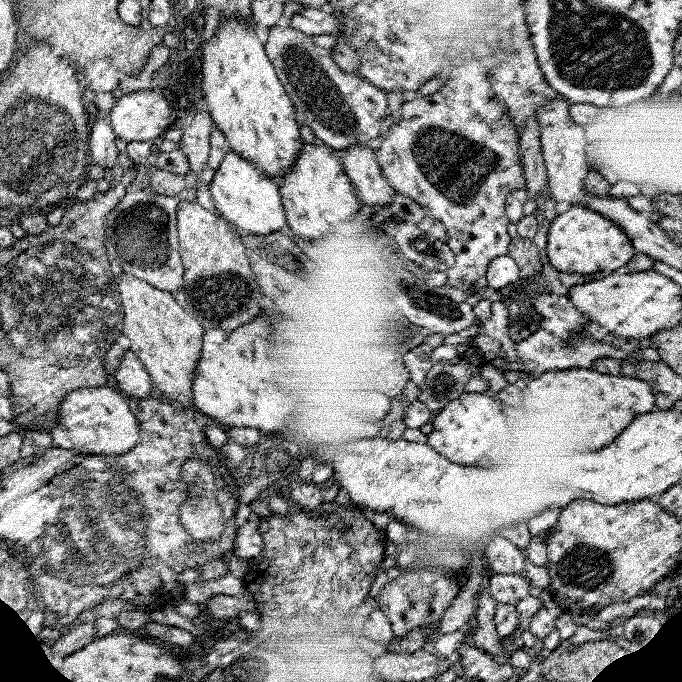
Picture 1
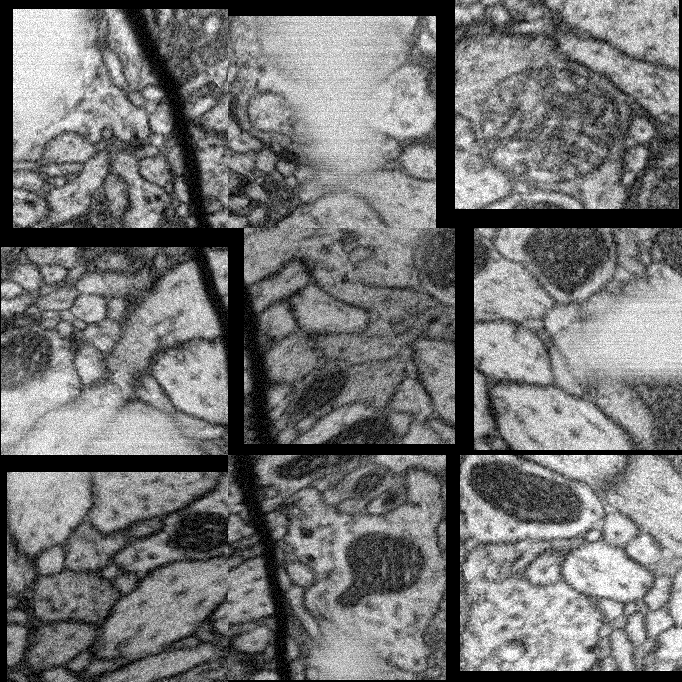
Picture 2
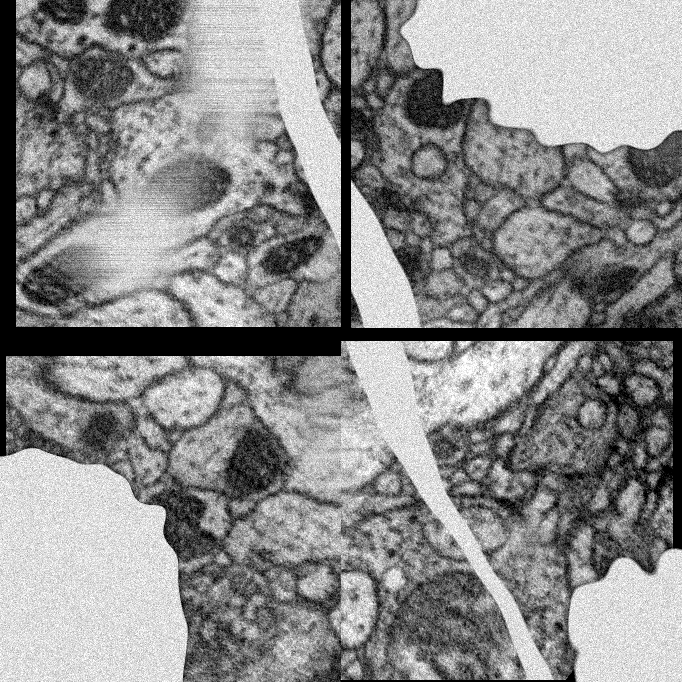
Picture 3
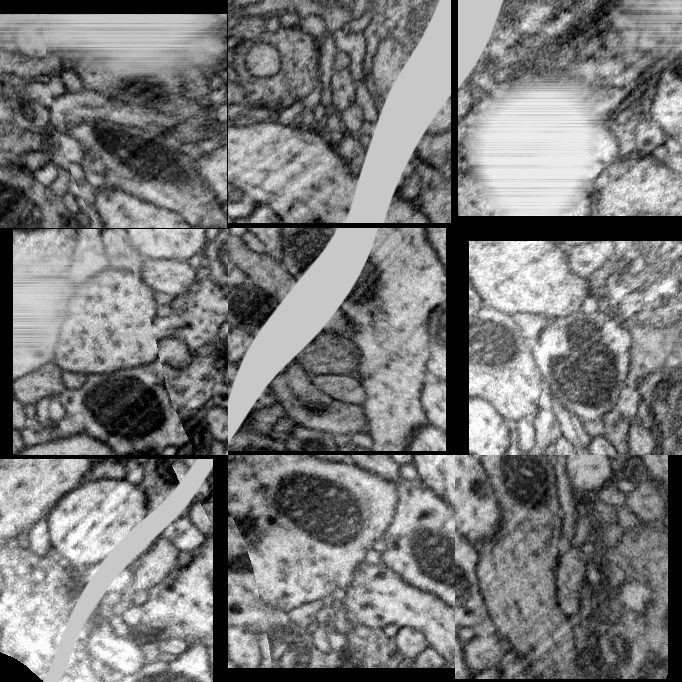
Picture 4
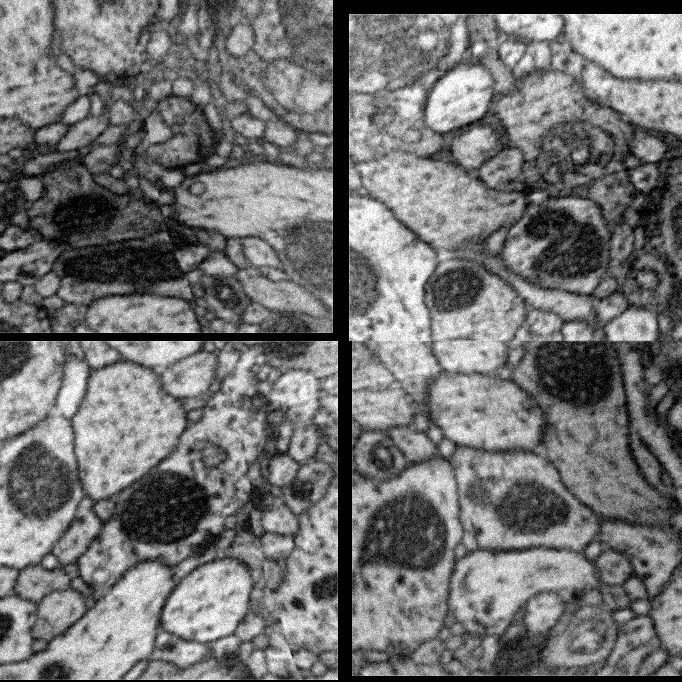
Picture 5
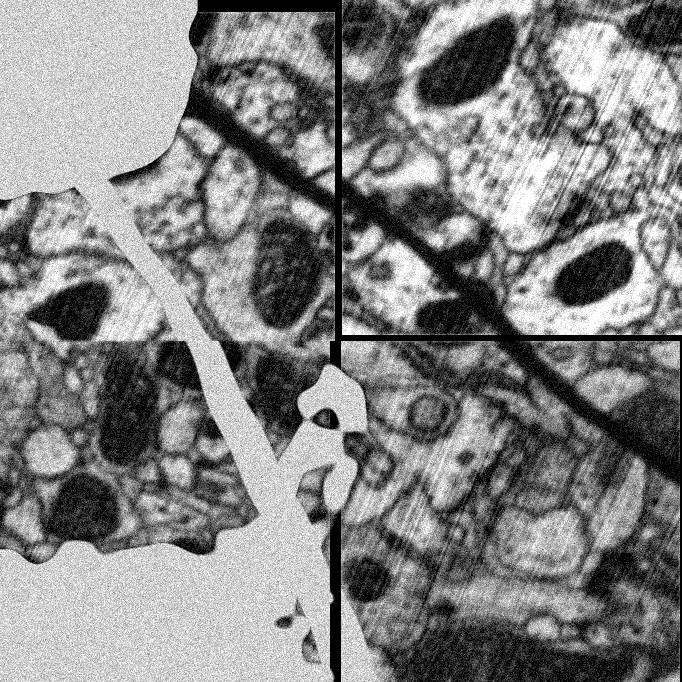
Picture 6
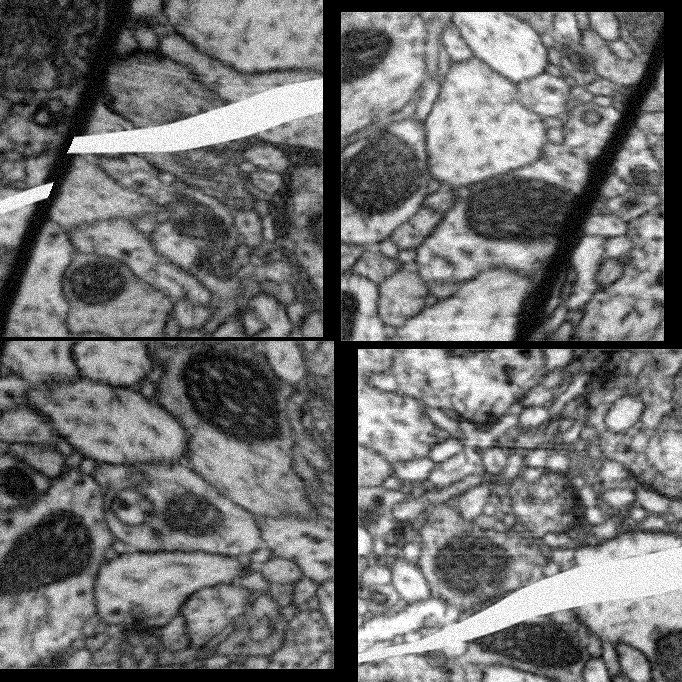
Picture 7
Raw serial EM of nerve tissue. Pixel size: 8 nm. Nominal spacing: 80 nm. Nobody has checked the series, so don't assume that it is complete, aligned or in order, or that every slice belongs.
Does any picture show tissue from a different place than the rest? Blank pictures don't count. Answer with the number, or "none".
6

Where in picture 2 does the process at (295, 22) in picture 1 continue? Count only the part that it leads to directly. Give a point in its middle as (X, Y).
(544, 570)

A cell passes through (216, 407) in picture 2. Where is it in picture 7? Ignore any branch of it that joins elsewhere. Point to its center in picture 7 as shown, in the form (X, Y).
(509, 47)

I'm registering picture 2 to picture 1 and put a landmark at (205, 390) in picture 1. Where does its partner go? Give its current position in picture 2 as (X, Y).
(365, 206)

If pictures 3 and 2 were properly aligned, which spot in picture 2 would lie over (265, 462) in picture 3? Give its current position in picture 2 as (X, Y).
(440, 249)

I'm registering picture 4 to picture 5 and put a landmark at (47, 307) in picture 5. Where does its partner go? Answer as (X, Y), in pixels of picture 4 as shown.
(76, 208)

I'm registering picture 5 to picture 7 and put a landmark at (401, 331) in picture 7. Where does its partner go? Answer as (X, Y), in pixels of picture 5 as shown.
(56, 641)

